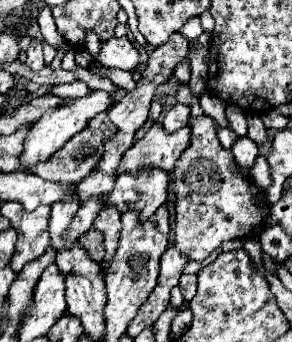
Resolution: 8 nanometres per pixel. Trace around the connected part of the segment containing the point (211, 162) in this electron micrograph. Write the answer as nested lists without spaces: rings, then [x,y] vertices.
[[[208,116],[200,118],[190,118],[192,126],[192,144],[190,148],[180,156],[174,168],[174,190],[176,190],[176,240],[174,246],[180,248],[180,252],[186,252],[190,260],[206,260],[210,252],[214,252],[222,242],[226,240],[246,240],[248,236],[254,234],[256,226],[264,226],[268,220],[268,200],[264,190],[256,188],[256,184],[240,174],[232,152],[224,150],[218,136],[216,136],[216,126],[214,120]]]

